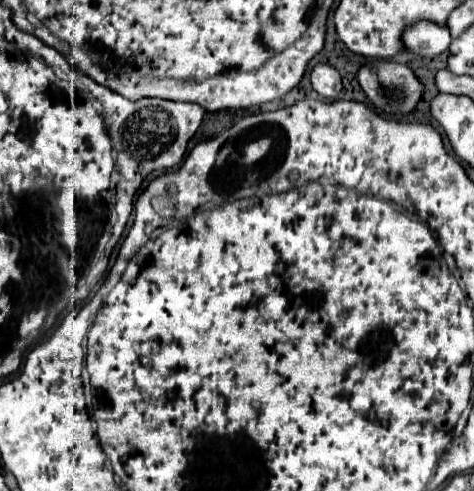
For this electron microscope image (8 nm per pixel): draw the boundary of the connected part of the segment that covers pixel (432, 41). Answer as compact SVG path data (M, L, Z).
M419 20L403 30L401 40L407 52L415 56L423 56L423 58L435 58L449 48L451 32L447 24Z

